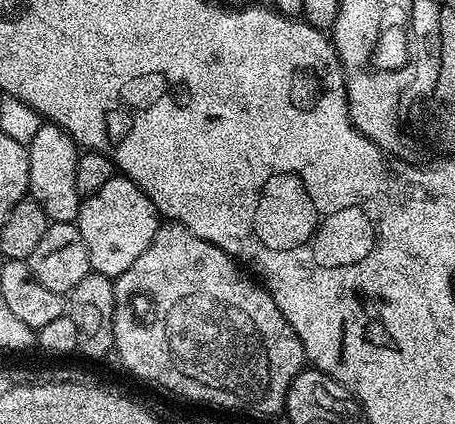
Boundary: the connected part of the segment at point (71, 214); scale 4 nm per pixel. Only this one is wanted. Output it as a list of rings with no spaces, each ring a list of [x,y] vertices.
[[[52,123],[42,124],[41,129],[35,135],[35,139],[29,142],[29,193],[32,200],[38,201],[43,211],[48,215],[50,222],[78,220],[81,212],[83,197],[76,189],[76,163],[79,156],[79,146],[66,129]]]

